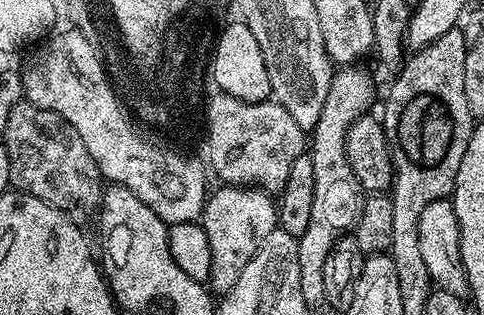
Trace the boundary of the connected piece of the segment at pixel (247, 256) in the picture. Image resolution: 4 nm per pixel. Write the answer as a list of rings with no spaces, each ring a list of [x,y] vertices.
[[[219,185],[207,196],[201,222],[211,250],[209,287],[216,296],[222,297],[237,285],[237,277],[241,277],[245,265],[259,252],[261,240],[276,230],[277,203],[268,192],[254,185]]]

